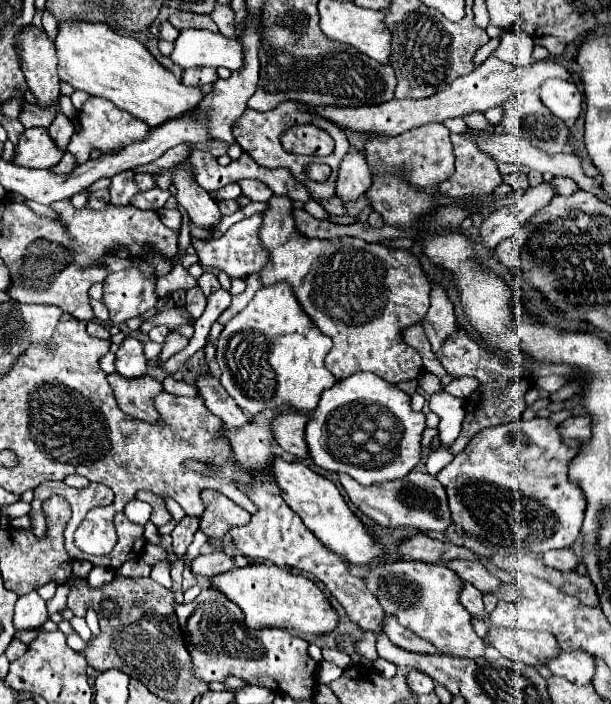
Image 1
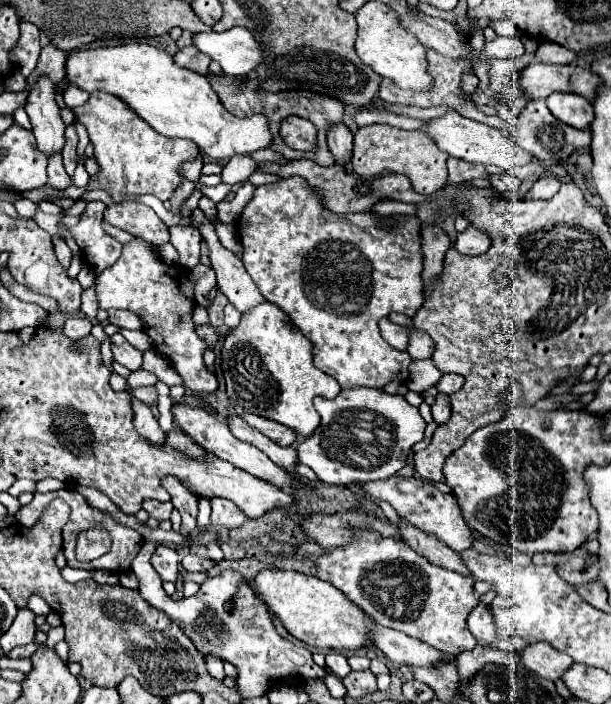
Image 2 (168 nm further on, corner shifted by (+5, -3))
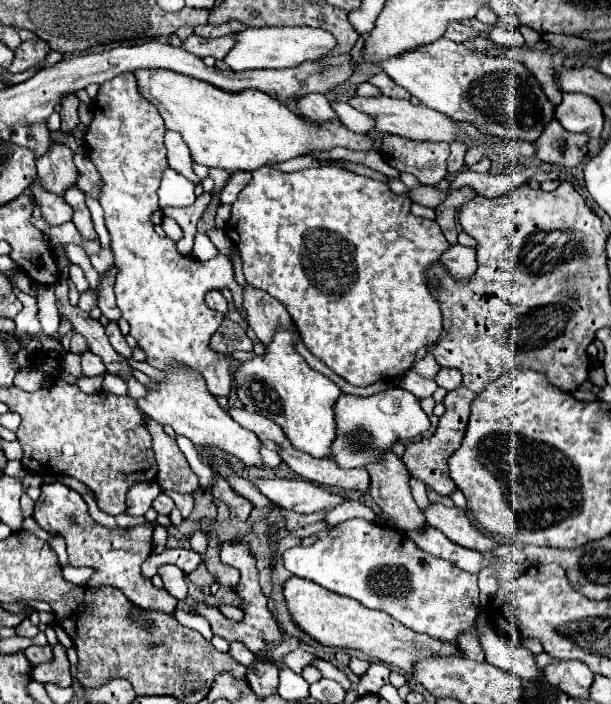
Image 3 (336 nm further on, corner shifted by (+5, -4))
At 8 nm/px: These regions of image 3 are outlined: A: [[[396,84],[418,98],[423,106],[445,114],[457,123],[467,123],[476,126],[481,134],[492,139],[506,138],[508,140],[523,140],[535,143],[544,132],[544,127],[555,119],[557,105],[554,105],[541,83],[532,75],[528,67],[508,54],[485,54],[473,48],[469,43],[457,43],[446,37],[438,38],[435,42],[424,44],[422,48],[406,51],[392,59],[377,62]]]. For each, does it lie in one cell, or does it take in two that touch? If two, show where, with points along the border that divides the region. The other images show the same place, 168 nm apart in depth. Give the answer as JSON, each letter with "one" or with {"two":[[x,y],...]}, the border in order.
{"A":"one"}

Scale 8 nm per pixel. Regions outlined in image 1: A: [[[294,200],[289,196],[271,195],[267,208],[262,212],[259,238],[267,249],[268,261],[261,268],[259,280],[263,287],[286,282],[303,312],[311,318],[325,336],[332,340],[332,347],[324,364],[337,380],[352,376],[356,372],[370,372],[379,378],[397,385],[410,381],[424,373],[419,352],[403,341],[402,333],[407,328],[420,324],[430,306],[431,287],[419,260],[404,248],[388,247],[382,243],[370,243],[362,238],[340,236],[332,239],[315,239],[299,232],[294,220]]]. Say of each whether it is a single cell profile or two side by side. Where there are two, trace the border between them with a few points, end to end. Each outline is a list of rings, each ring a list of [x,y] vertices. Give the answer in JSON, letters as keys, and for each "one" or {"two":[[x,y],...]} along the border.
{"A":"one"}

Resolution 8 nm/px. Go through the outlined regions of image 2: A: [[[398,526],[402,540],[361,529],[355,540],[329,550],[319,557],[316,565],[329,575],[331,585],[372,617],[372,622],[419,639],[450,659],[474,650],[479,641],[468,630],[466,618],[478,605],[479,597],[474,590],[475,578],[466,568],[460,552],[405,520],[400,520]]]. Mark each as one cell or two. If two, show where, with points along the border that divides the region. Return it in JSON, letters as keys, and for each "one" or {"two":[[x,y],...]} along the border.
{"A":{"two":[[402,540],[428,562],[447,570],[471,576]]}}

